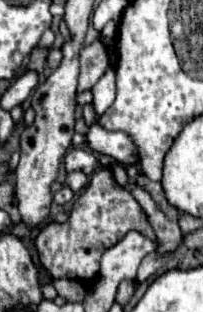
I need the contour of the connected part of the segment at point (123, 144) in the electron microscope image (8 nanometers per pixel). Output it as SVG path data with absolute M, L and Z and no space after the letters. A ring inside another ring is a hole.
M95 122L89 128L87 142L89 142L91 150L95 150L99 154L109 154L125 166L139 164L139 148L135 146L133 138L125 132L109 132Z

